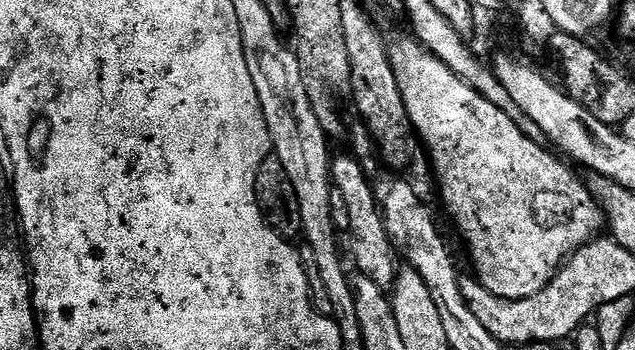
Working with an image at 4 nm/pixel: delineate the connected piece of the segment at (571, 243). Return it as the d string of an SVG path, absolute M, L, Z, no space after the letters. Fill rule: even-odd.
M408 38L389 43L391 69L395 69L395 81L399 81L399 93L403 93L403 105L407 105L409 120L417 132L420 146L433 162L441 199L450 217L457 222L458 233L469 246L472 274L477 282L500 299L519 301L535 297L535 293L542 291L556 277L561 264L586 243L593 242L600 227L602 230L601 206L594 199L588 182L584 178L581 180L564 158L558 157L548 146L540 147L542 144L538 140L524 135L510 115L491 105L487 97L451 73L451 69L447 69L447 65L443 65L443 61L439 61L439 57L432 55L416 38Z

